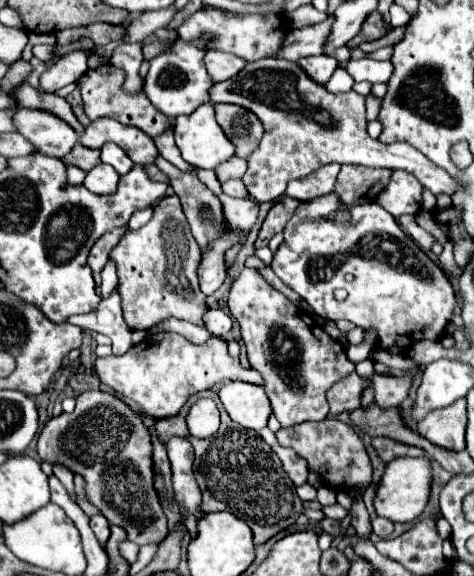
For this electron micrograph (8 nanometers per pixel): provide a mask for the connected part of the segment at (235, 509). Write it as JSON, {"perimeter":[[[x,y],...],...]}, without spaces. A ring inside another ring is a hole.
{"perimeter":[[[187,401],[187,405],[179,411],[179,415],[155,421],[155,429],[157,435],[163,439],[171,439],[173,435],[189,437],[195,449],[195,479],[203,493],[199,509],[203,509],[203,513],[231,511],[239,519],[245,519],[245,523],[253,531],[255,545],[265,543],[275,533],[293,525],[301,515],[303,503],[295,491],[295,485],[285,475],[279,459],[271,453],[271,447],[257,435],[257,431],[235,425],[225,411],[221,411],[221,427],[215,437],[209,439],[191,437],[185,423],[191,405],[193,403]]]}

